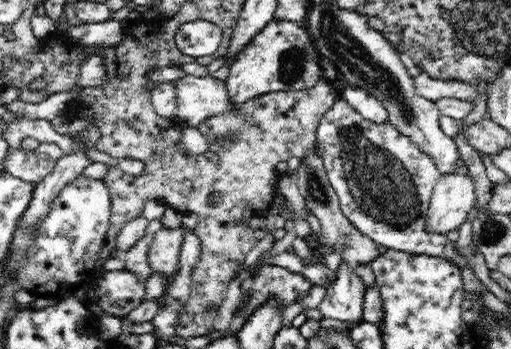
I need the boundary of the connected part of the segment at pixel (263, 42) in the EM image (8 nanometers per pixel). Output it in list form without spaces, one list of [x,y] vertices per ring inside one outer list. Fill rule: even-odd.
[[[269,20],[267,26],[236,54],[224,80],[234,108],[276,91],[301,91],[312,88],[323,77],[320,56],[307,30],[291,20]]]

